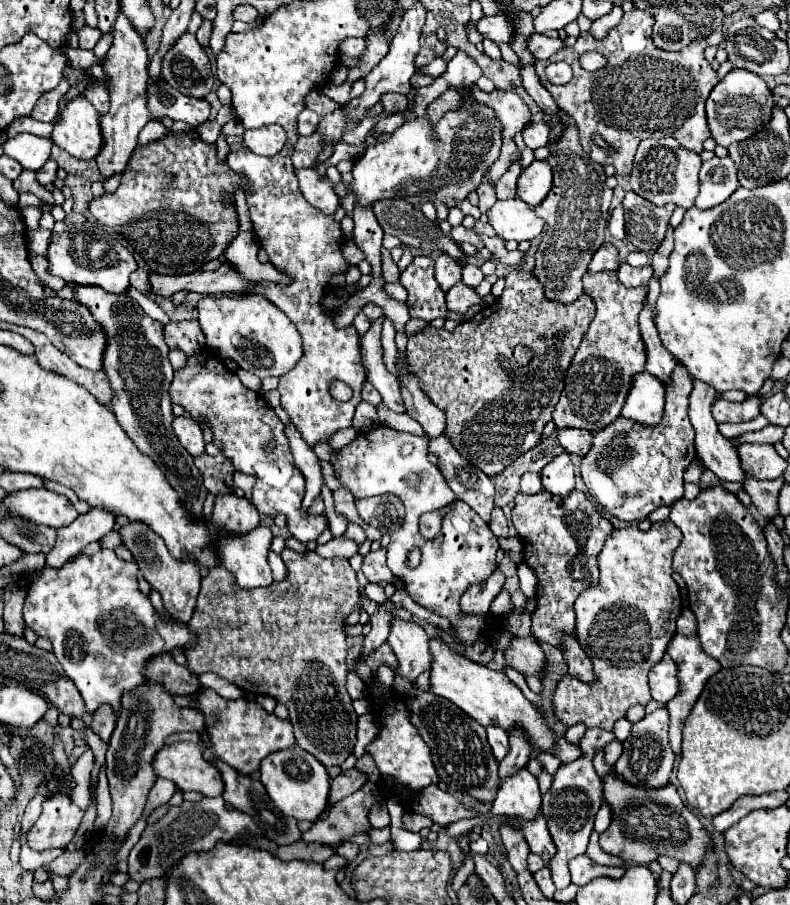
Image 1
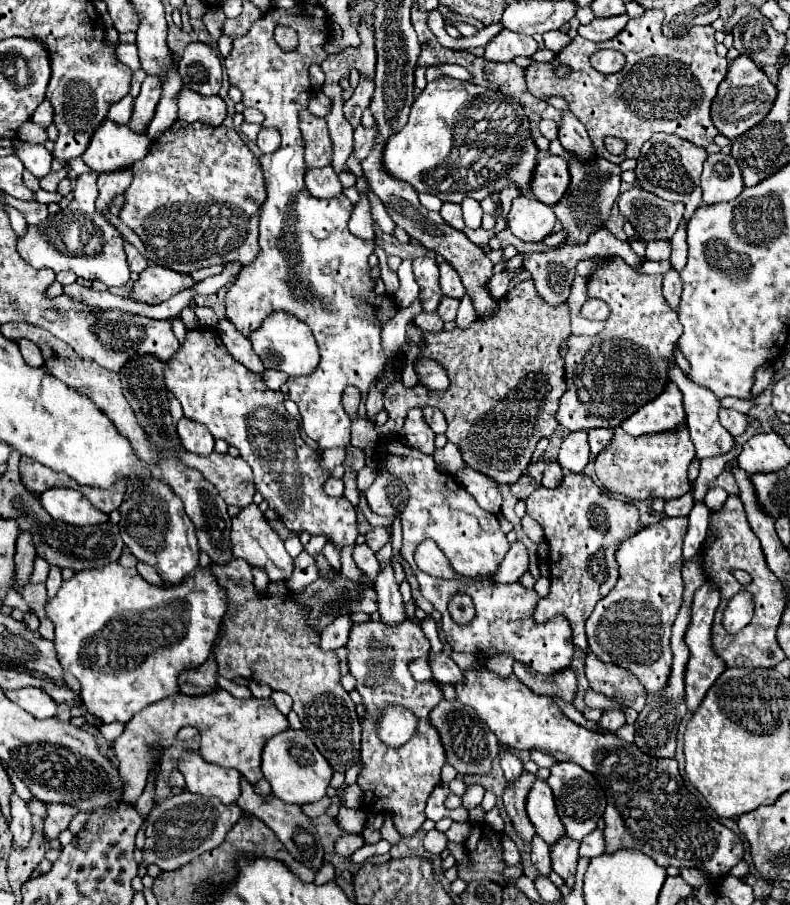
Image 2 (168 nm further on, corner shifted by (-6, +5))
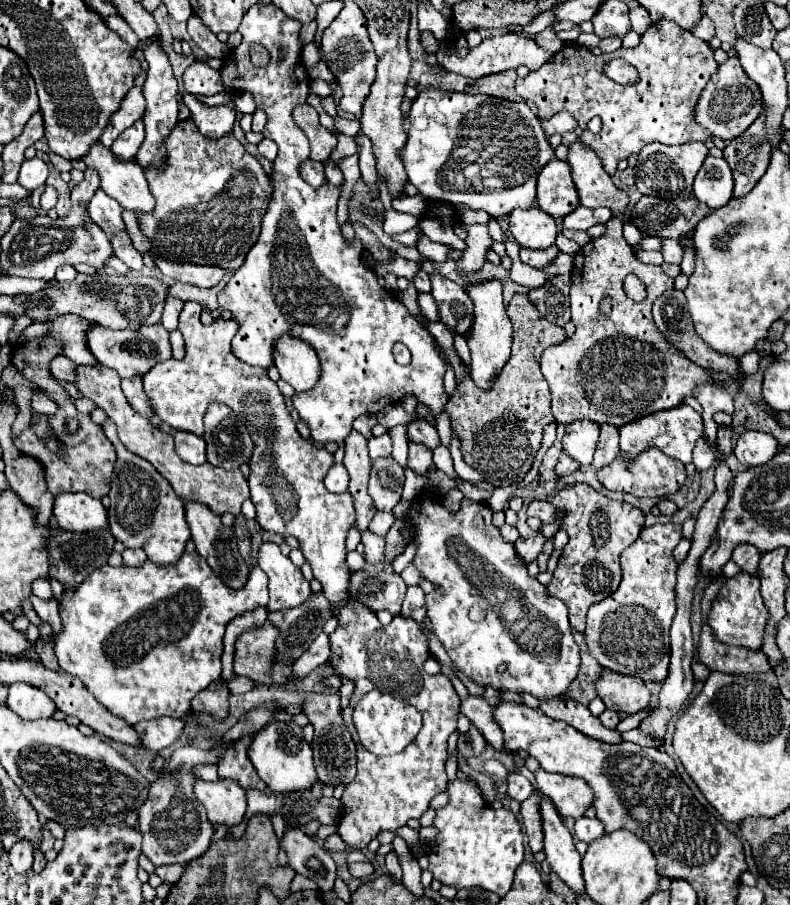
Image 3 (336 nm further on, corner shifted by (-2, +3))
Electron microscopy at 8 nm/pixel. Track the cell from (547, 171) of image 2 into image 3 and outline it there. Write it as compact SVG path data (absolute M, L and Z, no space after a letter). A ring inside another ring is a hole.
M553 159L539 173L537 207L555 219L563 219L579 207L579 195L567 161Z

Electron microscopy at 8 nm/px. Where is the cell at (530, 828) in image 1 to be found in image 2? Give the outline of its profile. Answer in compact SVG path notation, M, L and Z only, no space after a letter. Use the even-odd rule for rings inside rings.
M561 837L561 839L555 841L549 849L551 849L553 871L555 871L557 875L561 875L569 887L573 887L579 843L573 841L573 839L569 839L569 837Z

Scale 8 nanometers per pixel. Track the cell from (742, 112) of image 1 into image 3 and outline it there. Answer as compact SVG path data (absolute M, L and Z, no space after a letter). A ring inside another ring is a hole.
M729 57L723 65L719 65L717 73L709 79L693 111L695 121L705 129L709 129L713 137L719 137L723 141L739 137L759 117L759 113L761 113L761 91L757 91L757 85L753 85L753 81L745 75L737 57Z

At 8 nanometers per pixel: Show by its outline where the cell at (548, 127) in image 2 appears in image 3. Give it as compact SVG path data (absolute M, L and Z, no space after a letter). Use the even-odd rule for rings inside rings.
M559 111L559 113L553 115L551 119L543 121L543 129L545 129L547 137L551 137L551 135L555 135L555 133L563 135L563 133L567 133L567 131L575 131L575 127L577 127L577 121L573 121L573 115L569 115L567 111Z

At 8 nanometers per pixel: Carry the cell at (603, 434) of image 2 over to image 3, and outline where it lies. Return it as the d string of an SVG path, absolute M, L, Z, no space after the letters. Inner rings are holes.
M601 425L601 437L595 451L593 465L599 469L603 465L609 465L619 455L619 429L615 425Z

